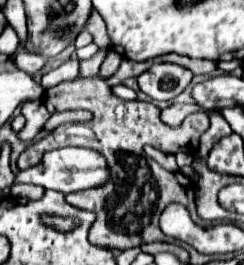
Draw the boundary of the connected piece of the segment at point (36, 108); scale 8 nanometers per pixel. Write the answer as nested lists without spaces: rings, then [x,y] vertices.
[[[31,100],[31,102],[25,102],[21,106],[21,114],[27,118],[27,124],[25,128],[17,134],[19,140],[23,142],[31,142],[45,126],[45,122],[51,118],[51,114],[47,112],[47,108],[43,106],[43,102],[39,100]]]

